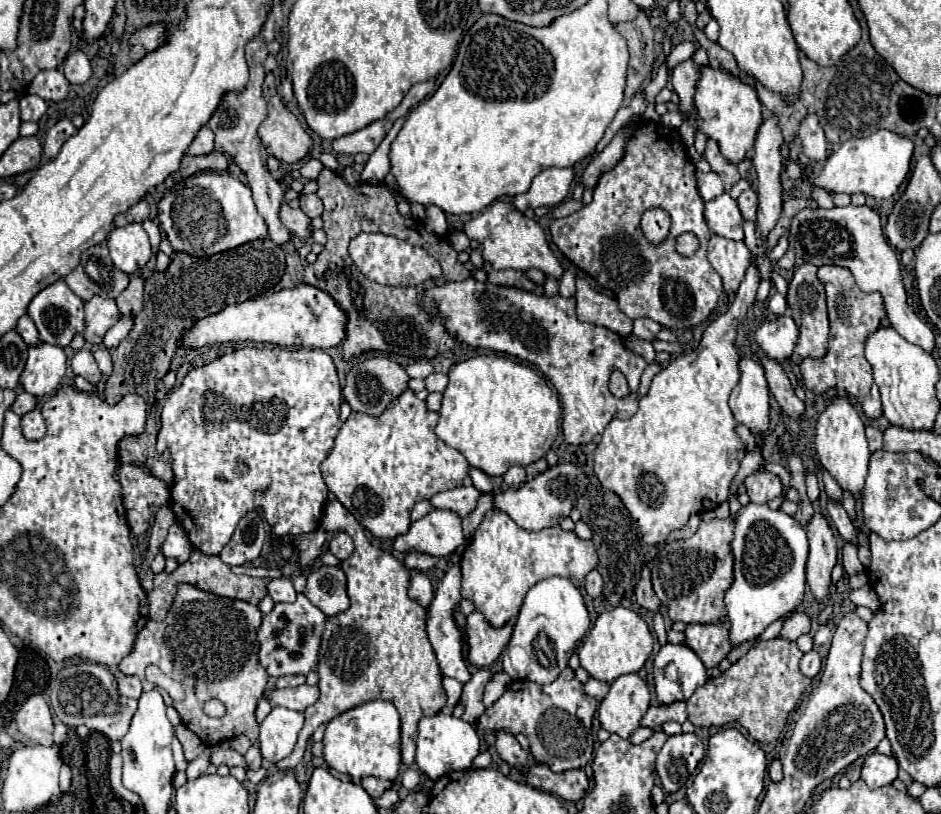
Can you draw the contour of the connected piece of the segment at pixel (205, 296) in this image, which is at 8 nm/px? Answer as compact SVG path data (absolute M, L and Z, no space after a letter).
M269 237L203 259L177 253L165 273L153 273L145 281L143 311L135 315L135 327L129 335L111 349L113 373L105 381L105 401L115 405L127 393L147 397L147 391L155 391L157 381L169 371L183 329L189 329L197 319L221 311L225 305L271 291L279 283L283 269L285 253Z

